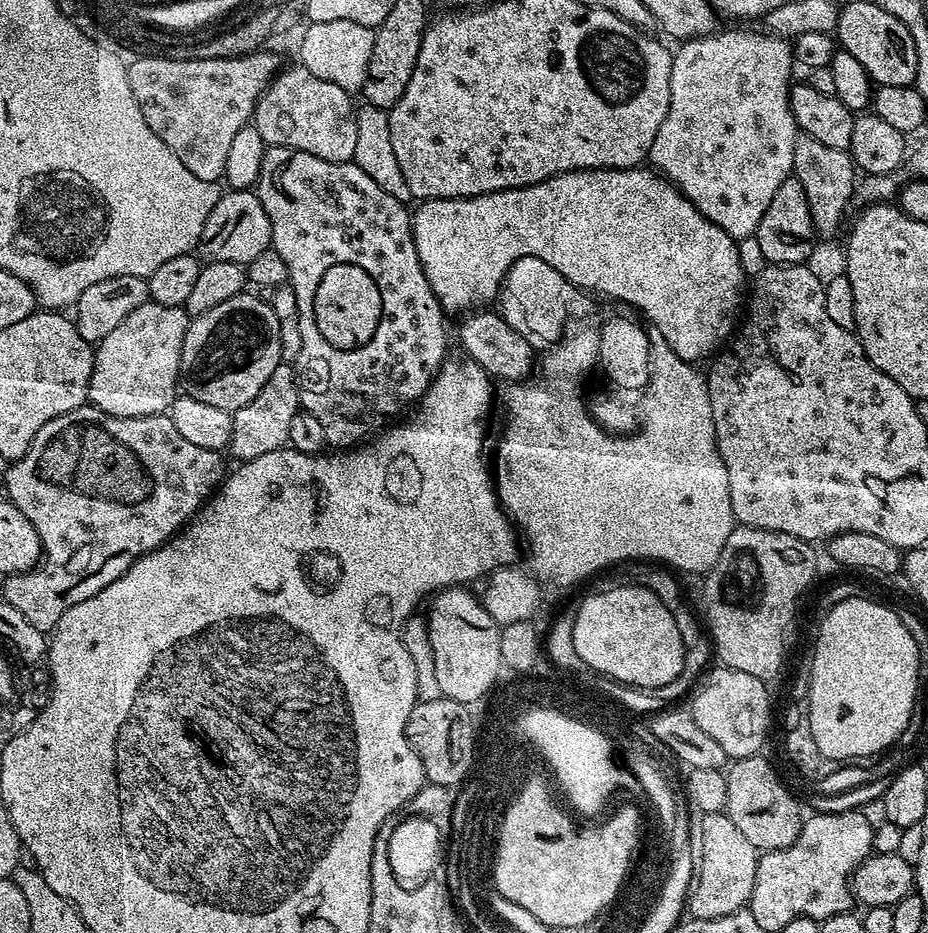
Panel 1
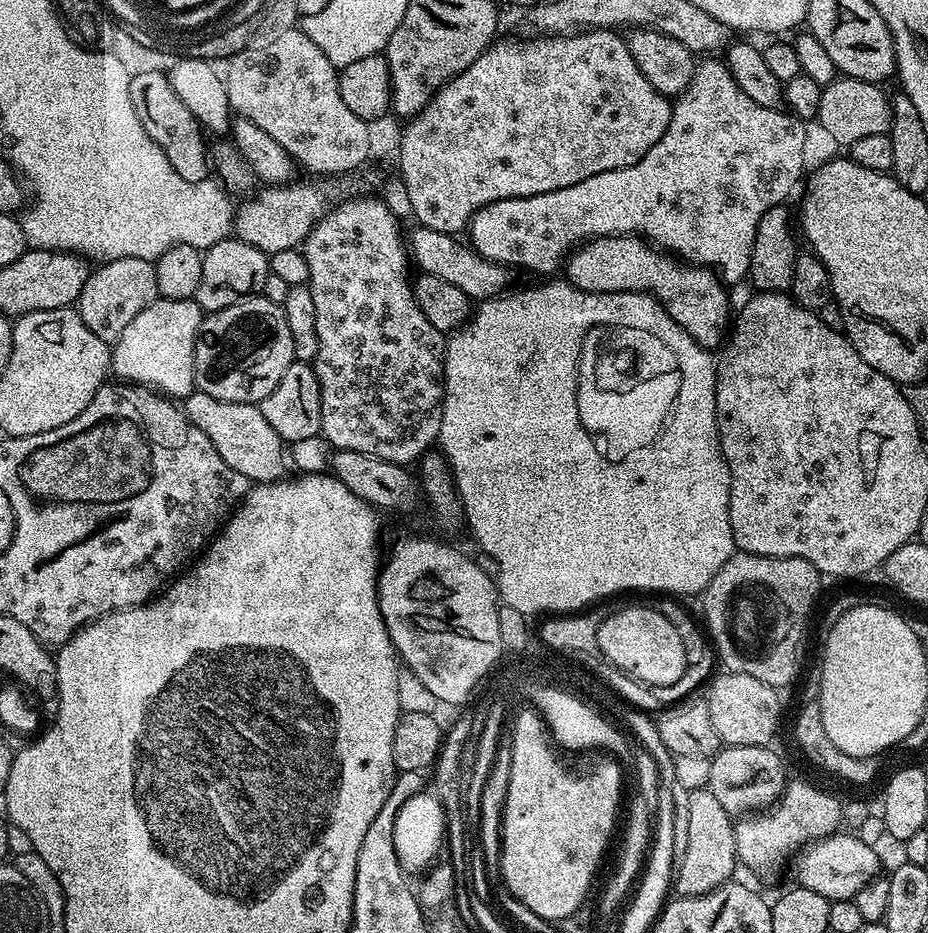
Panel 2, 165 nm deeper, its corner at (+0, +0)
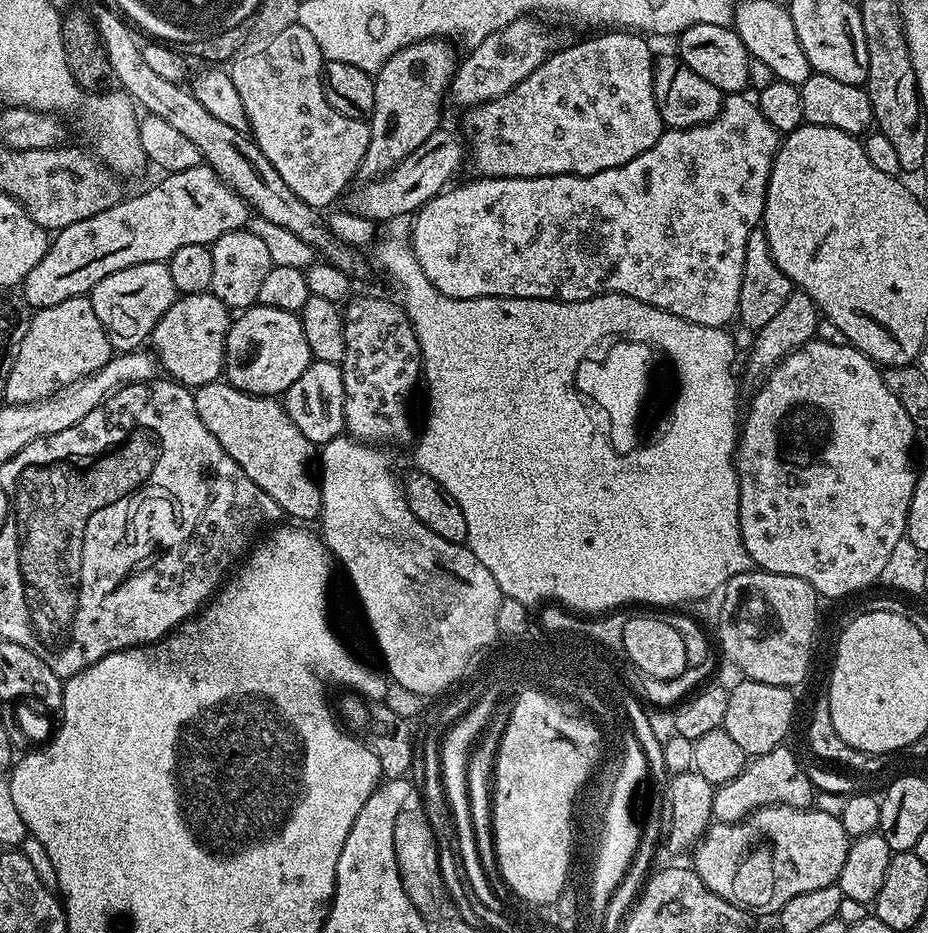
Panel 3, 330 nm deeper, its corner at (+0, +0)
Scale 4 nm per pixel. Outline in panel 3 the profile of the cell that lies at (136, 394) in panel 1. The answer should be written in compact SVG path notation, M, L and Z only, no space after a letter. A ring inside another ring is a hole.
M211 290L181 295L172 303L154 328L150 348L169 377L193 390L204 384L214 384L224 371L224 347L233 317L230 310Z

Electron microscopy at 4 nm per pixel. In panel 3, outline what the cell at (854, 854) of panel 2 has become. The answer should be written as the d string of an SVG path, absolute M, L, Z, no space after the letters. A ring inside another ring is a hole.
M765 804L751 812L745 820L733 824L713 823L691 853L690 864L698 878L711 892L718 894L718 898L726 898L726 902L741 905L752 914L778 914L782 906L790 902L790 898L798 898L798 894L822 890L822 886L837 883L846 862L849 843L850 839L839 816L822 814L815 806L795 808L785 804Z

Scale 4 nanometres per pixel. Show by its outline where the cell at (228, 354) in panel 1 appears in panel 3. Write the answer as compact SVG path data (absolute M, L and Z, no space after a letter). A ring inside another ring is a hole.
M255 303L251 308L245 308L233 319L228 329L226 346L224 347L224 371L227 383L238 390L249 392L255 396L279 397L287 388L298 382L302 372L312 364L312 351L306 334L302 332L302 322L295 312L275 309L274 306L264 306Z

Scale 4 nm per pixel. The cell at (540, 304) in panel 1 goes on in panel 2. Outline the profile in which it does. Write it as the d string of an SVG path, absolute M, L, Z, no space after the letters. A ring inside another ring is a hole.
M423 226L413 227L411 236L407 237L406 243L410 253L410 260L417 269L426 274L434 274L434 278L446 278L446 282L454 282L458 290L462 290L473 301L479 302L505 291L508 284L509 269L498 262L490 262L469 247L467 243L459 244L455 235L430 230Z

